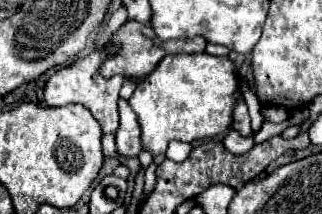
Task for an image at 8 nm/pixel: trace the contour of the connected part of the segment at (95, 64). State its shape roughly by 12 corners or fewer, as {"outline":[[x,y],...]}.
{"outline":[[102,52],[50,76],[48,106],[84,104],[104,134],[118,130],[122,76],[98,74]]}

